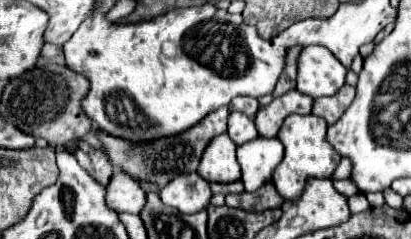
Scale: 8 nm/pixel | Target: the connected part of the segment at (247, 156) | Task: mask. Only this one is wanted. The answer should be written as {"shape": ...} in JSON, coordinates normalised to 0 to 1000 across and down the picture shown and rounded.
{"shape":[[[625,577],[577,611],[577,669],[591,711],[601,803],[620,803],[635,770],[655,762],[669,695],[684,678],[689,603],[674,577]]]}

